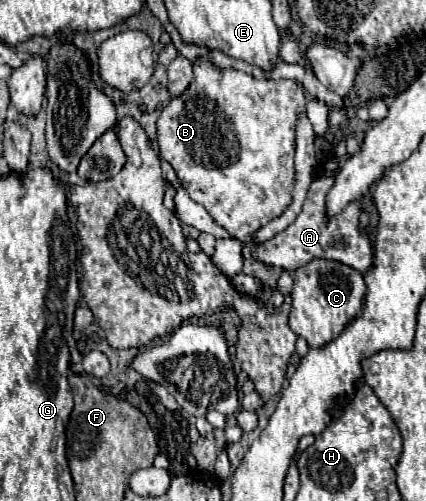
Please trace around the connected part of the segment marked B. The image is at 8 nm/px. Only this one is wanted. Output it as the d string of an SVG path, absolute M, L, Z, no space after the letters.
M206 56L194 64L194 80L186 94L176 96L158 118L160 158L166 160L180 178L190 198L202 204L216 224L224 226L236 240L246 244L244 258L252 256L252 234L278 218L292 202L296 118L306 112L308 94L296 80L256 80L236 68L216 68Z

